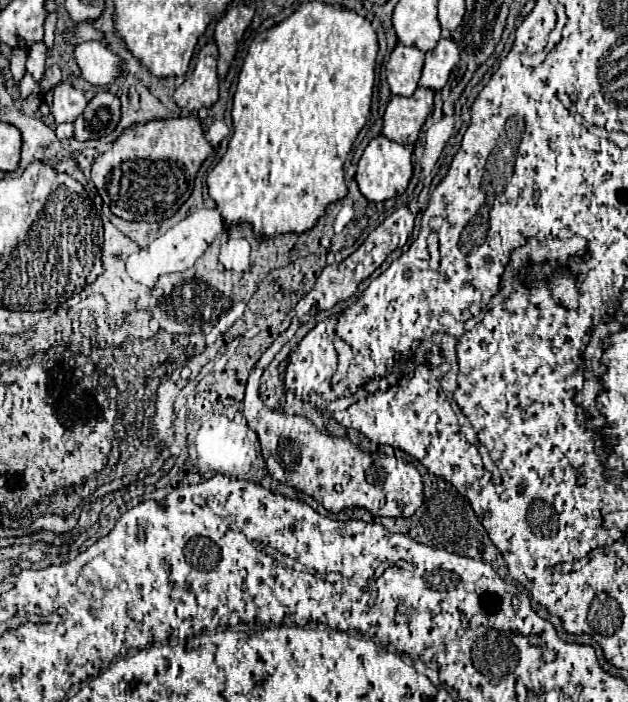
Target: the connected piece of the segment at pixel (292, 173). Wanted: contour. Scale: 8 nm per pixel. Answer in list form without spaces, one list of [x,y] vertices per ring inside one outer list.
[[[308,1],[304,3],[298,11],[294,11],[288,19],[284,19],[282,23],[278,23],[276,27],[264,31],[262,35],[254,37],[248,55],[244,59],[240,77],[238,77],[238,89],[236,89],[236,99],[234,99],[234,107],[232,107],[232,121],[234,121],[234,133],[232,139],[228,143],[228,151],[224,153],[224,157],[220,159],[220,163],[210,171],[210,175],[206,177],[208,183],[208,195],[214,199],[222,221],[226,225],[232,223],[250,223],[254,233],[260,237],[278,237],[278,235],[286,235],[286,233],[306,233],[310,231],[316,221],[326,213],[326,207],[334,201],[340,201],[346,197],[348,189],[344,183],[344,161],[352,149],[352,143],[356,139],[356,135],[360,133],[360,129],[366,123],[366,117],[370,113],[370,101],[372,101],[372,87],[374,87],[374,61],[376,61],[376,53],[378,53],[378,41],[376,41],[376,33],[370,25],[370,21],[366,21],[364,17],[356,15],[354,11],[348,9],[334,9],[332,5],[320,3],[320,1]]]

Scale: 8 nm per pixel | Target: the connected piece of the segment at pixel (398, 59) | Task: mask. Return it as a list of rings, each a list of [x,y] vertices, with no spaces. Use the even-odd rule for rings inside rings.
[[[398,43],[386,63],[386,81],[392,95],[410,97],[418,87],[422,65],[424,53],[420,49]]]

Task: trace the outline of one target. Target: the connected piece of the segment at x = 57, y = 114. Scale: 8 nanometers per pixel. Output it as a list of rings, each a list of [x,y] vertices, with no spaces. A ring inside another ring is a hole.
[[[58,83],[52,91],[52,115],[56,123],[74,121],[78,115],[82,115],[86,103],[84,93],[74,89],[70,83]]]

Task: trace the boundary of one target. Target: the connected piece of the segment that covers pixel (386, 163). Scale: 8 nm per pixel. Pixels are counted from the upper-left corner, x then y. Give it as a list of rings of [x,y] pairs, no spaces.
[[[384,135],[374,137],[358,161],[356,183],[368,201],[386,201],[396,195],[402,195],[408,187],[410,177],[412,177],[412,153],[404,145],[398,145],[386,139]]]

